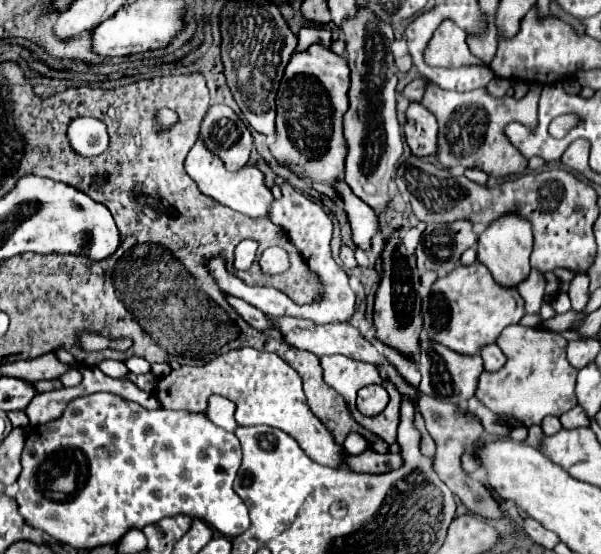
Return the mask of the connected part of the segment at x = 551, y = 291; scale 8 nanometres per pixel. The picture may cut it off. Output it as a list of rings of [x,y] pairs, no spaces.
[[[553,272],[545,274],[545,278],[547,278],[547,288],[545,288],[545,300],[553,300],[553,298],[557,296],[557,290],[559,290],[559,280],[557,280],[557,276],[555,276]]]

